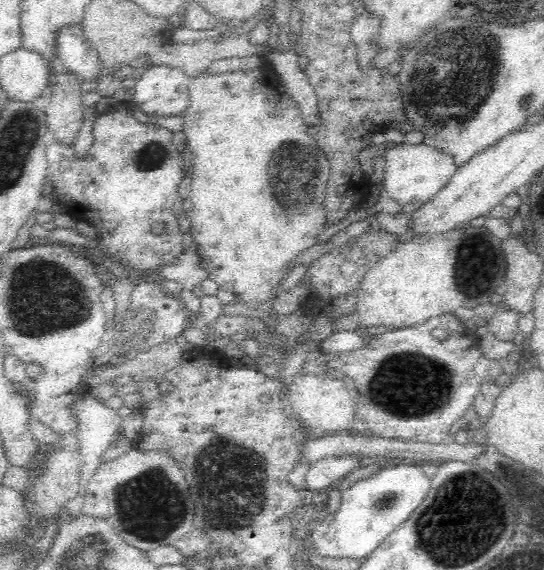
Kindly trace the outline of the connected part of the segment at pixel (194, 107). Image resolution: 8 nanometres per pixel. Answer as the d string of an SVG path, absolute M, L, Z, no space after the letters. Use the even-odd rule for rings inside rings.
M265 57L264 61L252 68L252 70L232 70L223 74L210 74L204 71L195 78L190 77L187 81L187 93L189 96L188 104L184 112L180 113L184 121L184 133L186 134L185 147L192 153L192 164L194 174L192 174L192 183L186 193L193 204L188 213L190 220L189 233L192 236L194 244L198 244L201 256L203 257L202 265L210 271L210 279L218 283L220 290L233 292L240 297L240 303L251 302L253 306L261 303L270 302L276 296L274 288L288 276L292 270L292 262L303 251L316 246L320 229L325 226L325 212L321 210L321 200L325 195L324 188L330 176L329 162L322 151L319 150L316 142L308 133L309 126L305 123L303 114L298 102L294 101L286 87L281 83L280 76L276 74L272 63Z

